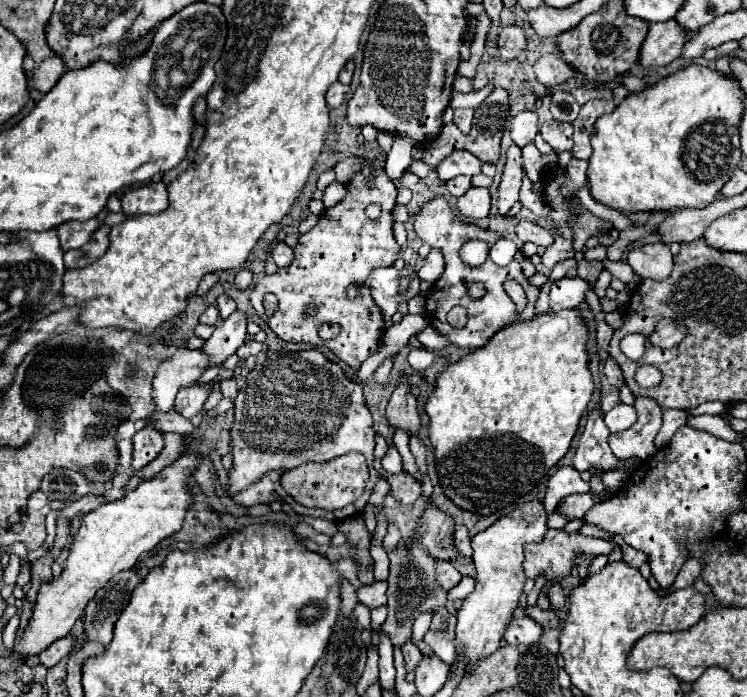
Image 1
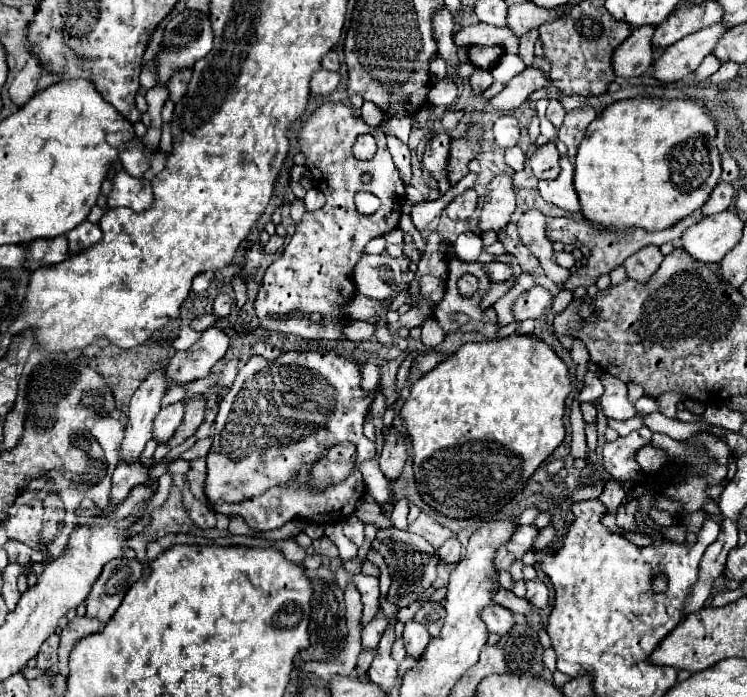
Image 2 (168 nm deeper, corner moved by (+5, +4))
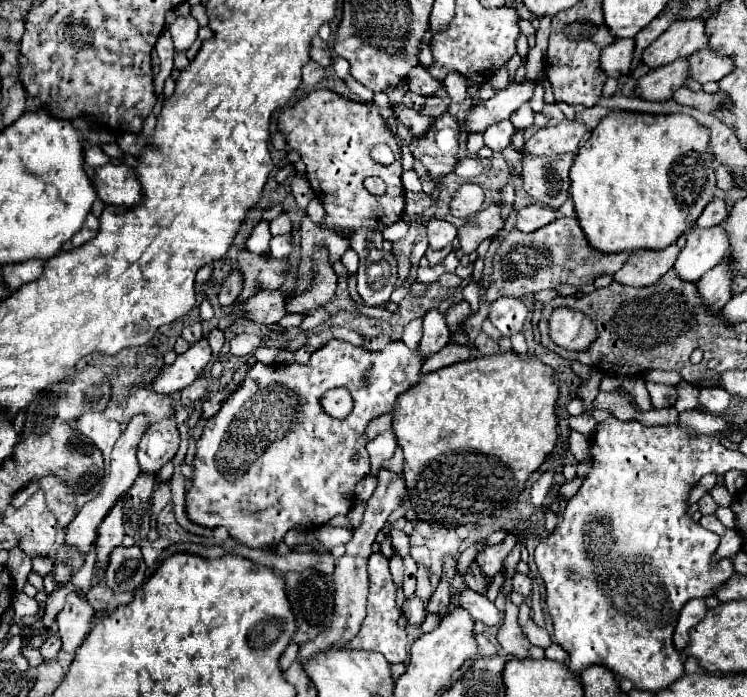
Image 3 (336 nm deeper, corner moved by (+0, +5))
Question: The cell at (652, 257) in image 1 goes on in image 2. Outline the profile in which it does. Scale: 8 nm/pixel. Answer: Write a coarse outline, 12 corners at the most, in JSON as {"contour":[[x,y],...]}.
{"contour":[[649,245],[625,259],[627,277],[647,283],[663,253]]}

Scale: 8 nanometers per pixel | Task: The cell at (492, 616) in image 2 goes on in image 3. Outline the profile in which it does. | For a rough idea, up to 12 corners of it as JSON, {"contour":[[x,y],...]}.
{"contour":[[464,590],[460,606],[486,626],[502,622],[494,602],[484,594]]}

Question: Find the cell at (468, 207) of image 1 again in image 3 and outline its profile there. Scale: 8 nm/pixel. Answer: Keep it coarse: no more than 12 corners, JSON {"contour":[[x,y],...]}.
{"contour":[[462,184],[450,202],[450,212],[470,218],[482,208],[478,184]]}

